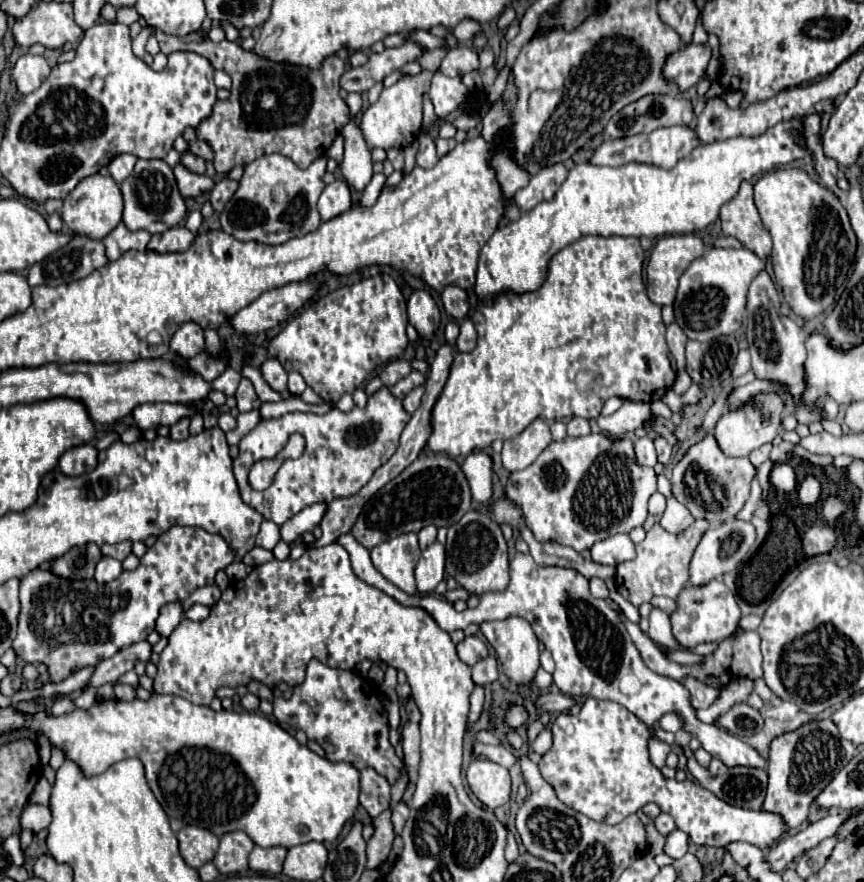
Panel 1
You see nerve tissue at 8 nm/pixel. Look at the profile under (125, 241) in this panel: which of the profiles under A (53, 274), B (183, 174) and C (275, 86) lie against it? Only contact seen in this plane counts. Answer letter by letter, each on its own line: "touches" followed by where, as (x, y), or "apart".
A: touches (105, 250)
B: apart
C: apart

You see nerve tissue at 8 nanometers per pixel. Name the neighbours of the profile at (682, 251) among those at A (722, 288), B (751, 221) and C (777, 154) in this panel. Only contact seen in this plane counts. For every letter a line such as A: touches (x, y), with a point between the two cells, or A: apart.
A: touches (683, 273)
B: apart
C: touches (676, 234)

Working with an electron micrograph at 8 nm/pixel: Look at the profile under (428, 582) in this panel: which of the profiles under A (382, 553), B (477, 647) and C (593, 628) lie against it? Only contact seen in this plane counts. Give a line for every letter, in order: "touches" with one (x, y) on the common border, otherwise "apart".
A: touches (414, 574)
B: apart
C: touches (425, 594)

